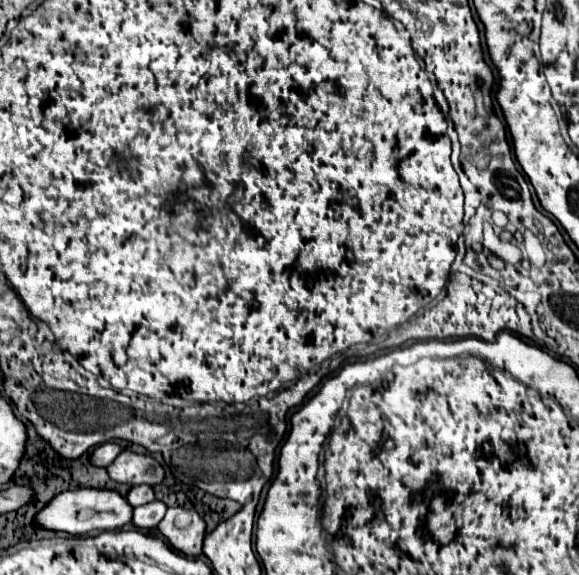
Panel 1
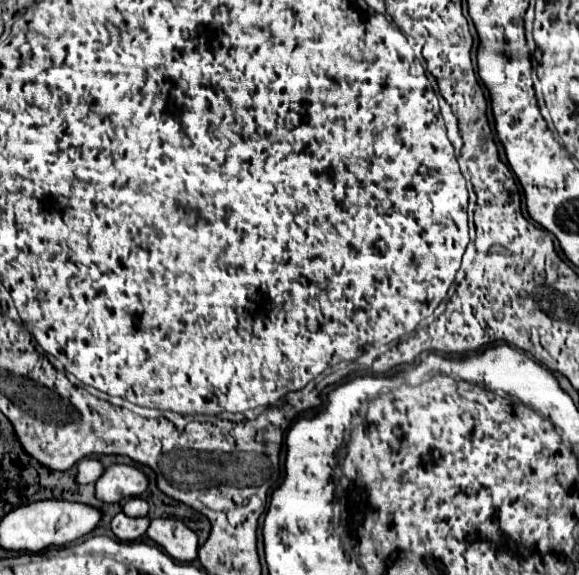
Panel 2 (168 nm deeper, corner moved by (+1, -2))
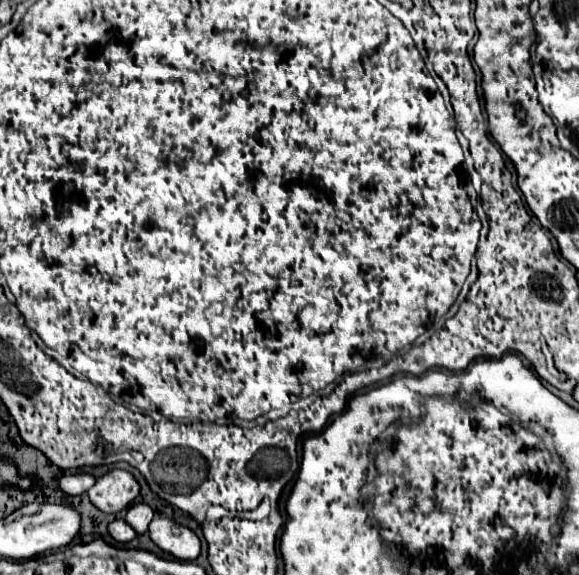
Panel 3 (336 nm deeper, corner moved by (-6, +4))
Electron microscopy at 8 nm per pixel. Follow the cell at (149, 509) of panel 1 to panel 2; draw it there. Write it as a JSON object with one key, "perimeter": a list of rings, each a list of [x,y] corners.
{"perimeter":[[[117,513],[111,521],[111,529],[115,533],[117,539],[121,541],[133,541],[137,537],[141,537],[149,527],[149,517],[137,517],[137,519],[129,519],[129,515],[125,513]]]}

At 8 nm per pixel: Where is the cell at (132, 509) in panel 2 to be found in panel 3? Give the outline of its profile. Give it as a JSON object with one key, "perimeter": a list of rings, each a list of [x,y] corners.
{"perimeter":[[[140,503],[140,505],[132,505],[132,507],[128,509],[128,513],[126,513],[126,523],[128,523],[138,535],[142,535],[142,533],[148,531],[148,525],[150,525],[152,517],[154,517],[154,511],[152,511],[148,505]]]}

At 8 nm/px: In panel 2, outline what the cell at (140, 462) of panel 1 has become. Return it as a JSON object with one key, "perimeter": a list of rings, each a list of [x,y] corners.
{"perimeter":[[[115,463],[105,469],[95,483],[97,497],[107,503],[121,501],[123,497],[139,497],[149,487],[149,477],[135,465]]]}

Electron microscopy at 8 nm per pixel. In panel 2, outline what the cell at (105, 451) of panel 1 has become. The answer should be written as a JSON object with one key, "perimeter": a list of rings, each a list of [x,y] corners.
{"perimeter":[[[83,459],[79,461],[79,473],[77,473],[77,481],[79,483],[95,483],[103,473],[103,465],[99,459]]]}

